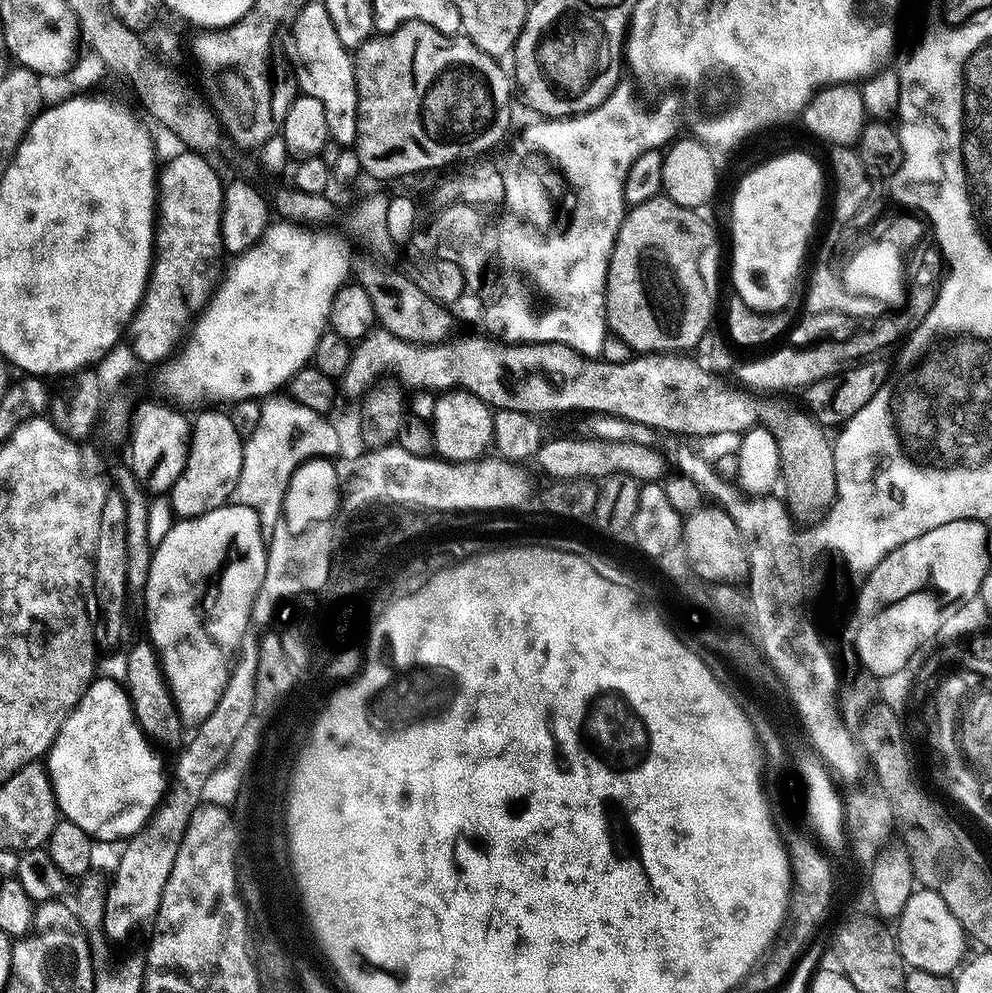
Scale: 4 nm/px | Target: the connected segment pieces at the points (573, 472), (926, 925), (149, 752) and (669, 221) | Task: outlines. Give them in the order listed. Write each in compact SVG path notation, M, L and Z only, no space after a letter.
M593 438L585 439L545 439L543 446L536 452L534 464L537 464L548 475L549 481L582 479L584 477L603 478L614 472L625 472L641 482L656 482L661 479L661 453L657 449L628 441L610 442Z
M926 888L913 891L906 902L894 924L894 939L901 961L917 972L947 977L955 973L965 959L966 935L962 926L942 898Z
M93 679L46 753L59 815L82 826L96 842L135 836L166 796L164 764L136 721L127 687L117 680Z
M658 195L650 198L650 202L633 204L625 211L624 221L618 230L618 238L614 242L612 257L608 263L608 277L606 278L605 294L605 318L611 335L622 338L626 346L630 346L636 354L684 354L695 349L699 339L710 332L713 327L712 315L716 312L716 275L720 272L720 240L716 232L700 217L701 213L695 208L678 206L666 195Z

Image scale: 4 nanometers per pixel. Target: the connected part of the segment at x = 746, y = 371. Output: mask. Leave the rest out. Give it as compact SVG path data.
M892 310L881 315L880 324L874 325L869 332L860 330L839 342L828 338L811 346L785 346L786 348L780 348L777 352L762 357L761 360L752 360L749 364L737 363L734 375L736 374L737 378L745 384L741 385L752 394L792 392L795 388L805 390L819 380L837 375L845 366L855 365L861 358L871 357L873 355L871 352L876 352L879 348L886 347L887 344L895 345L897 341L908 335L908 324L912 324L916 316L920 318L920 312L905 312L904 310L904 316L899 316L896 310Z

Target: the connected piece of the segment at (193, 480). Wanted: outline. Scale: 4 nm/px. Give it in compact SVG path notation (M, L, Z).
M227 411L200 412L196 420L194 416L190 424L186 466L170 489L170 503L177 517L190 520L221 508L233 499L238 474L242 474L244 441L245 437L236 431Z

